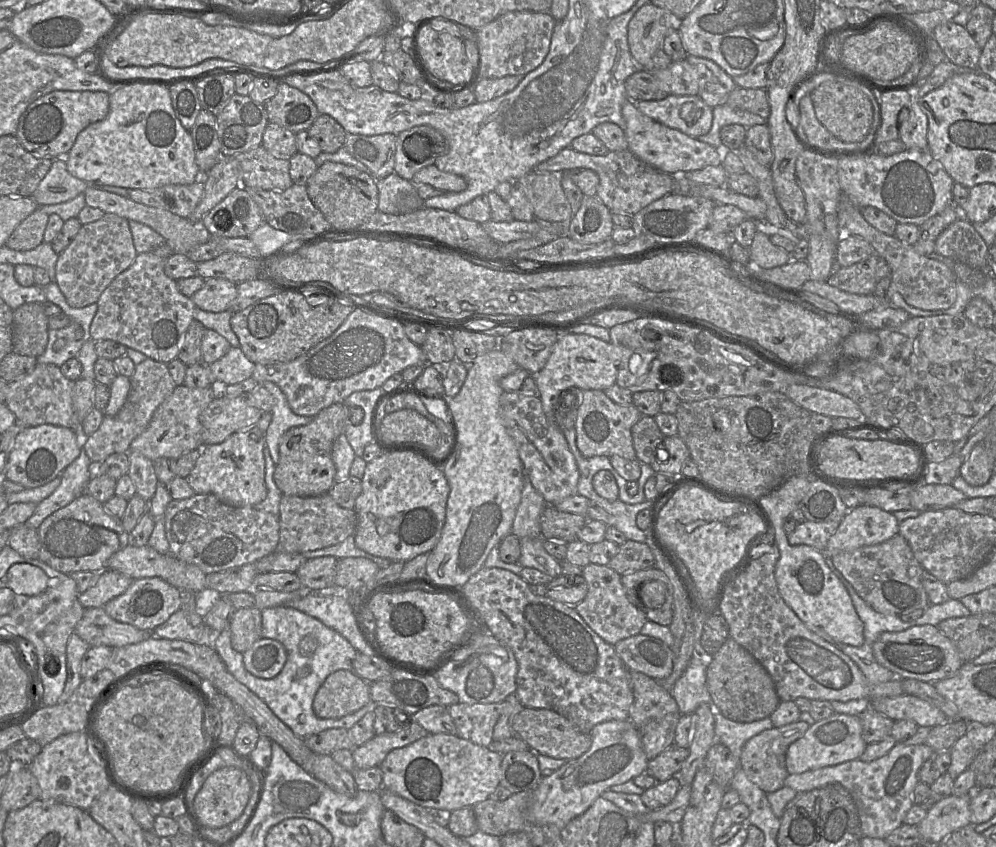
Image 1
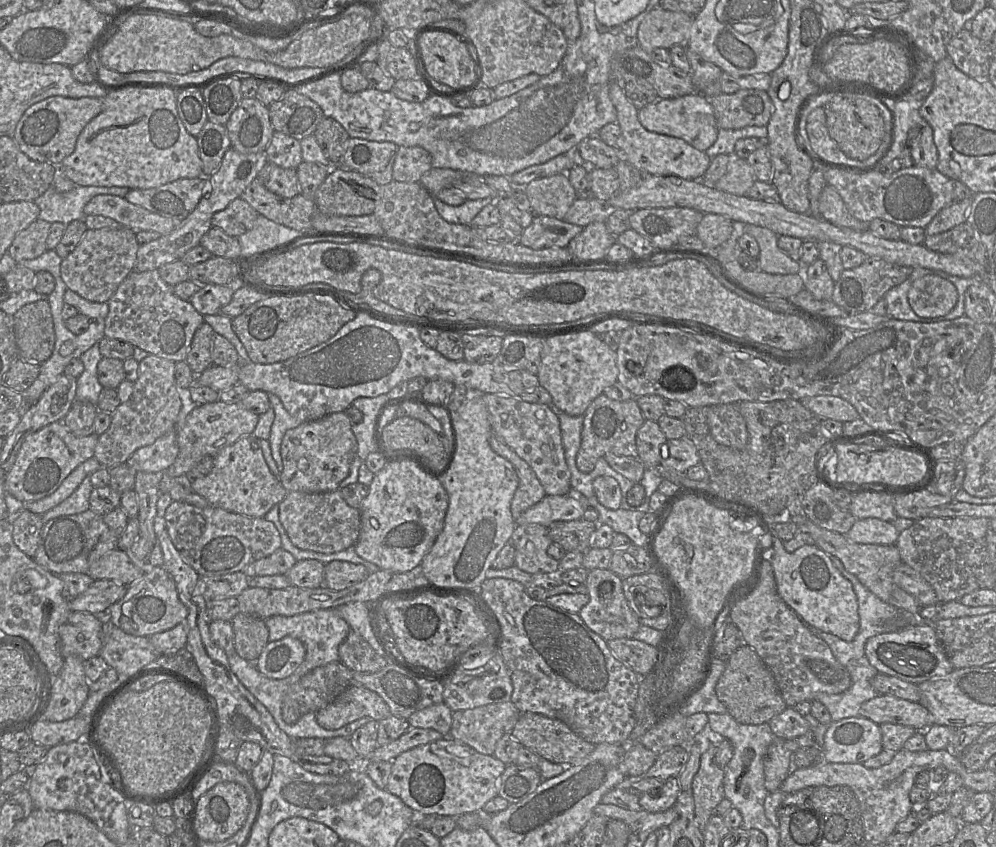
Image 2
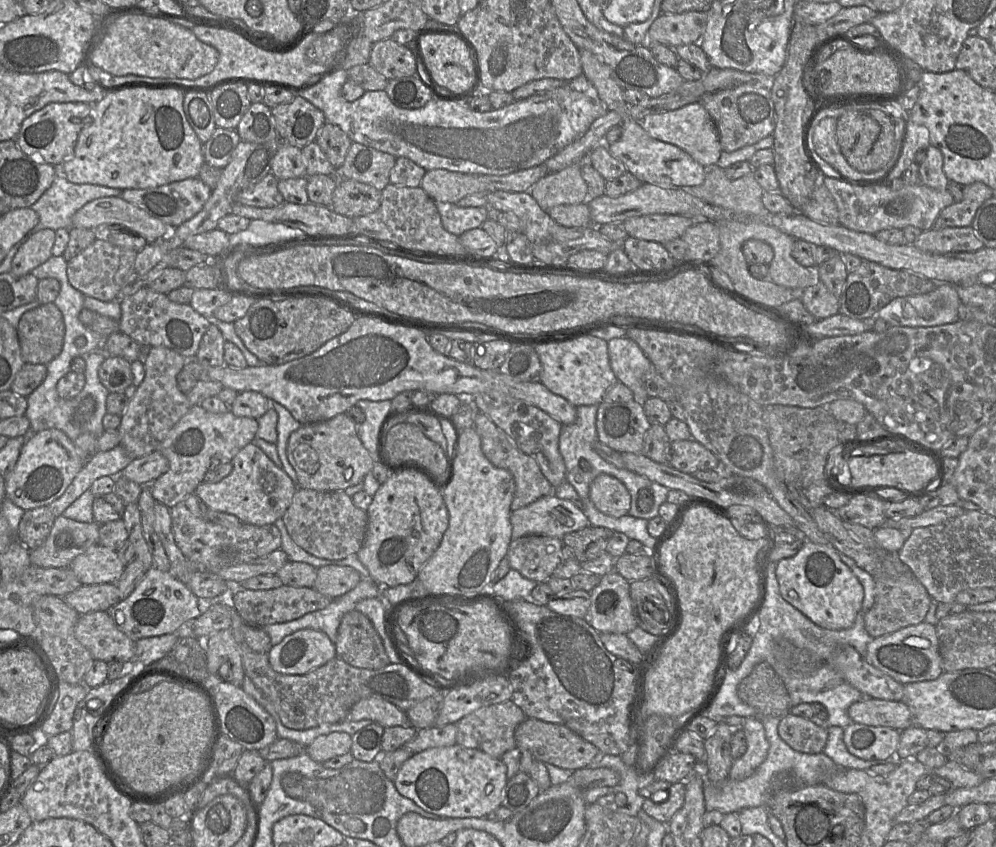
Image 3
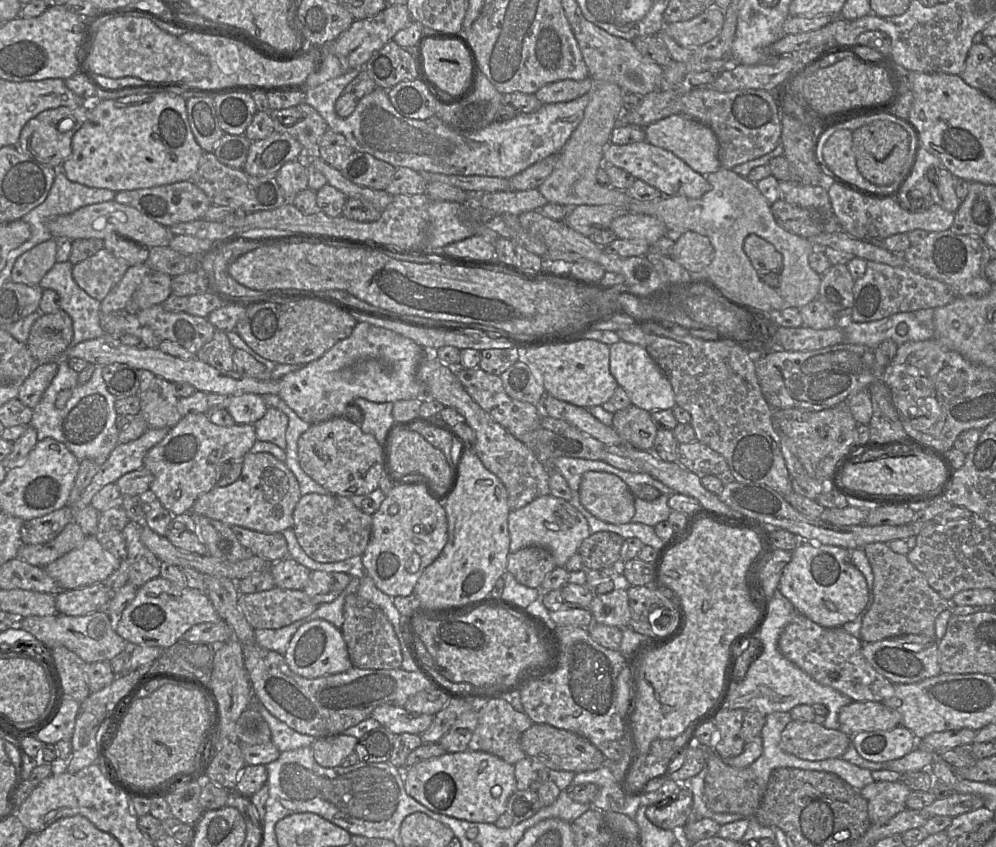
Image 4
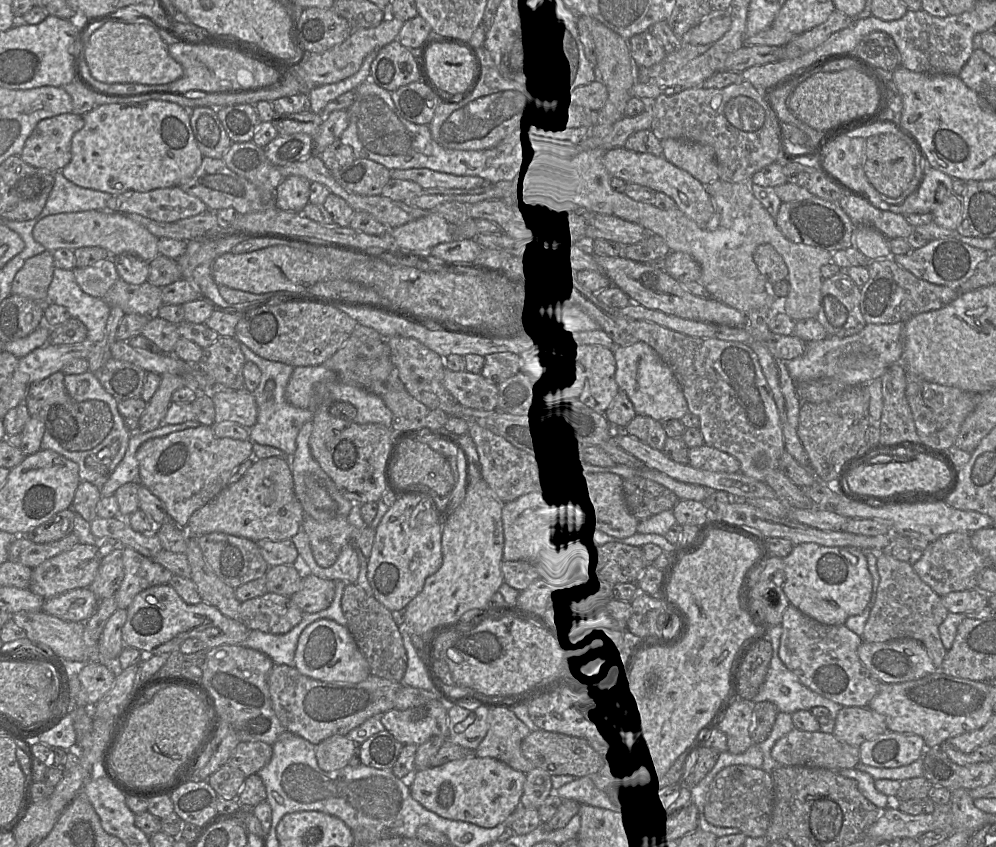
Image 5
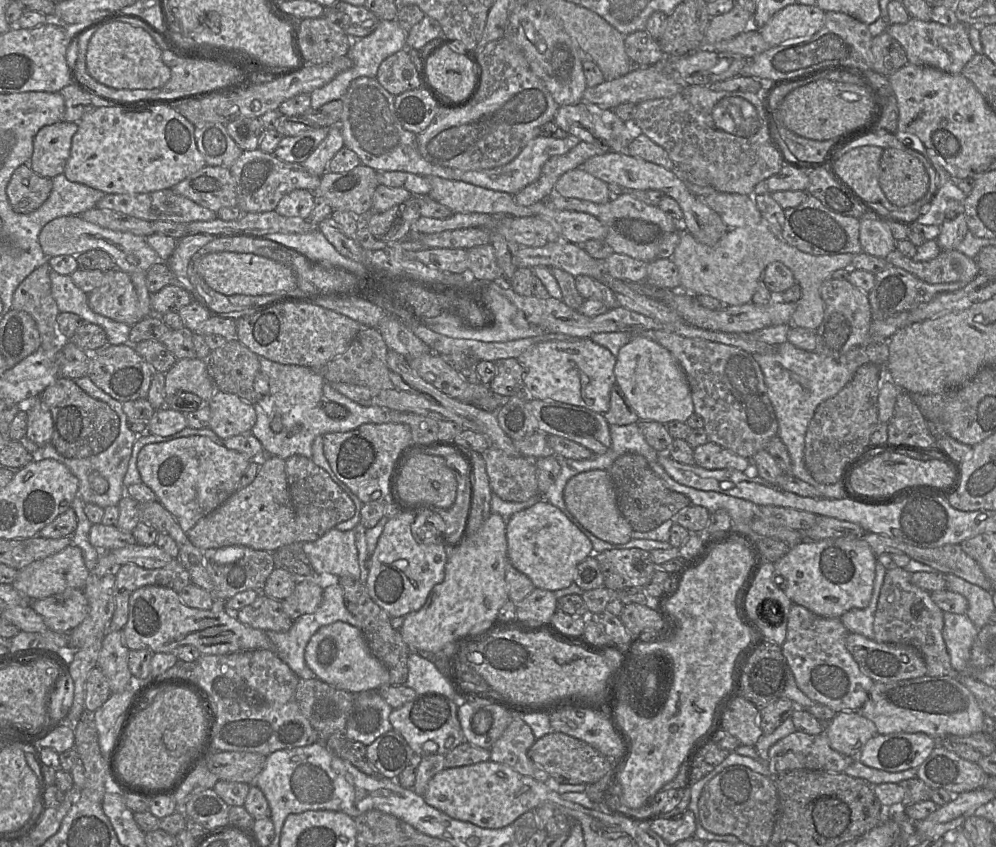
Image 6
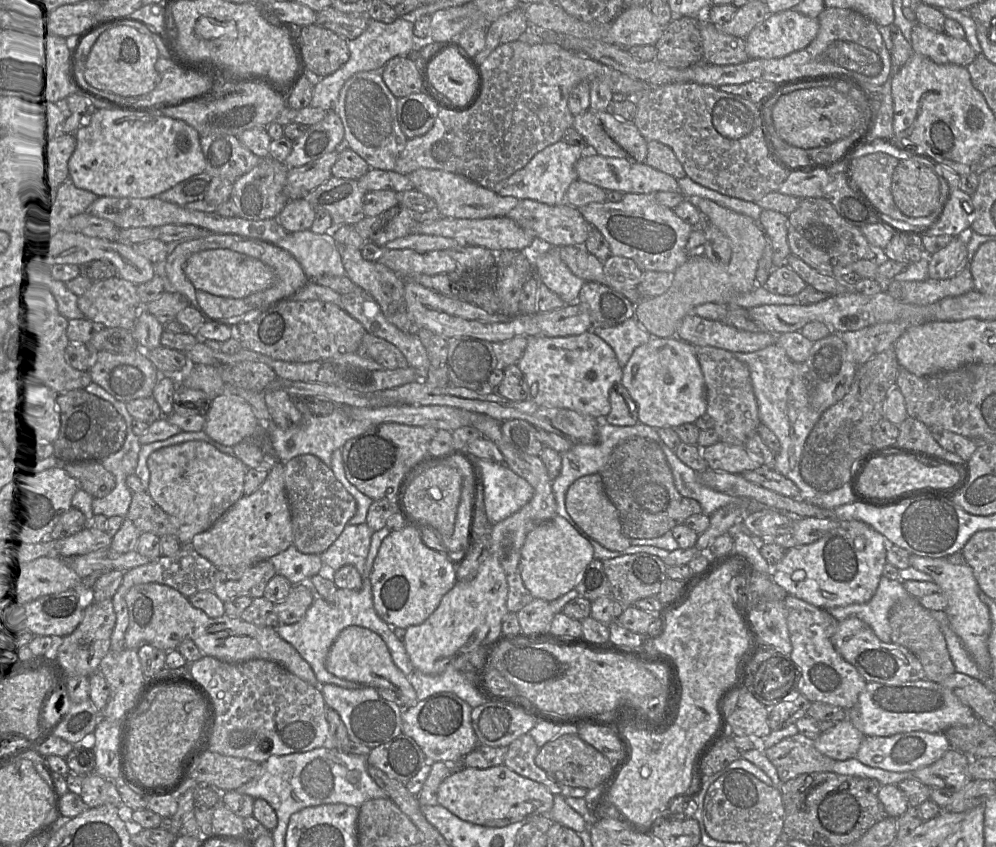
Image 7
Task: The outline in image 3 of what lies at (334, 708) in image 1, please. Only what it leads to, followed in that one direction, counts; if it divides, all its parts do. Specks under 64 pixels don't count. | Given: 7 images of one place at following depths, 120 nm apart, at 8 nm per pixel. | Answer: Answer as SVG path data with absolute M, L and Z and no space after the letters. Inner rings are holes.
M367 697L358 701L350 710L345 721L372 720L383 727L409 727L407 713L381 697Z

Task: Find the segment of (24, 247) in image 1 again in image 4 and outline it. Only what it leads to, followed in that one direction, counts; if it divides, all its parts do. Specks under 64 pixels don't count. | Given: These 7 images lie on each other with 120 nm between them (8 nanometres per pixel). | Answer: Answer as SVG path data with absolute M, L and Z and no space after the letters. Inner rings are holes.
M51 238L20 255L12 269L11 280L31 286L38 286L42 278L56 261L56 241Z

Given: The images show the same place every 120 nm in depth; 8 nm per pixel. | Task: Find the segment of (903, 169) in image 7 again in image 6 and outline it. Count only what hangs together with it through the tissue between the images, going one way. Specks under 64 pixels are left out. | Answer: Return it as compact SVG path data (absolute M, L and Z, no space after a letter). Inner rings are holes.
M886 148L880 159L879 183L887 199L904 207L920 200L928 191L929 174L914 155L898 148Z

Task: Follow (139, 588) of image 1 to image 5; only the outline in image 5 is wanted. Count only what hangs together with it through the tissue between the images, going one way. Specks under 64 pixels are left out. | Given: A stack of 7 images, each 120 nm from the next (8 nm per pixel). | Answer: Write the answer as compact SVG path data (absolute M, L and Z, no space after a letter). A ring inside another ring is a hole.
M169 584L153 586L138 593L127 609L127 619L122 628L122 640L126 647L133 647L144 655L169 655L178 650L181 643L188 638L197 638L203 641L207 648L221 645L239 645L249 636L250 630L241 622L223 615L216 607L202 601L191 605L186 603L175 589Z

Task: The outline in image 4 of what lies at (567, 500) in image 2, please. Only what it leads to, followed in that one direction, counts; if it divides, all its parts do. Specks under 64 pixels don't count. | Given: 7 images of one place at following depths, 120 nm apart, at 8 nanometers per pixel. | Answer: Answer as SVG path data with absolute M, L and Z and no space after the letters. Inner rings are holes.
M551 495L539 497L518 509L511 510L508 517L510 553L538 546L550 551L556 567L565 567L569 558L577 553L582 541L590 536L590 528L585 517L568 501Z

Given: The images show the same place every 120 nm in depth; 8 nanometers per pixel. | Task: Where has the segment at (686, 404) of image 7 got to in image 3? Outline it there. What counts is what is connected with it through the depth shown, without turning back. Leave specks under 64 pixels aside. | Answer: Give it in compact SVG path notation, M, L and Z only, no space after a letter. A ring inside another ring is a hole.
M628 337L613 338L608 341L608 352L612 371L618 381L633 392L635 400L641 400L643 403L644 400L649 398L644 386L644 376L651 368L655 368L654 365L639 345Z

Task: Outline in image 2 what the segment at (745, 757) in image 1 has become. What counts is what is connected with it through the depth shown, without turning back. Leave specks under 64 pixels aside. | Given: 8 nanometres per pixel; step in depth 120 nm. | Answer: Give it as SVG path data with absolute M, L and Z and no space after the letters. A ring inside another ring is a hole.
M812 728L806 734L791 740L781 739L774 735L774 741L769 745L766 755L763 758L764 785L769 793L779 791L780 785L789 775L792 754L802 747L814 746L814 734Z

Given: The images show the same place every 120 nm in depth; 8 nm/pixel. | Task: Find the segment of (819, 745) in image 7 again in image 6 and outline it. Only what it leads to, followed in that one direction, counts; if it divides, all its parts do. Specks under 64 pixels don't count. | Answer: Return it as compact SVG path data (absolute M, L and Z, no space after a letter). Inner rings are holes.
M841 711L830 721L825 736L832 749L857 758L866 743L877 734L872 721L859 711Z

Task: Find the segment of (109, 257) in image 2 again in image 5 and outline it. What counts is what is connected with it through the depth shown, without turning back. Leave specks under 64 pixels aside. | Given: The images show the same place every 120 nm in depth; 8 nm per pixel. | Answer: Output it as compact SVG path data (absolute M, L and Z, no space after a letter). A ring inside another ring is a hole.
M112 257L84 268L74 268L75 279L83 292L103 298L120 278Z

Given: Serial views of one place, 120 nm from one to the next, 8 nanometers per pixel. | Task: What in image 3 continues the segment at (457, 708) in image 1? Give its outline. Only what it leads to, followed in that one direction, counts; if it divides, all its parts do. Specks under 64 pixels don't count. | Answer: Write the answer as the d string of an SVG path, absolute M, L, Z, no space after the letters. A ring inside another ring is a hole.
M511 699L482 707L456 723L457 744L481 750L493 758L501 759L504 753L516 747L515 730L526 718L525 713Z

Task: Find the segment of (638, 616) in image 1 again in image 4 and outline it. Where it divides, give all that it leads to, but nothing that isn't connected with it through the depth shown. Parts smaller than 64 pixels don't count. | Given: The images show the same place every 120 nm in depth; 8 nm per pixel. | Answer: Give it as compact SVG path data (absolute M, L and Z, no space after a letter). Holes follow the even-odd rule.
M615 588L609 593L596 595L589 610L594 623L615 626L619 629L629 627L631 611L625 589Z

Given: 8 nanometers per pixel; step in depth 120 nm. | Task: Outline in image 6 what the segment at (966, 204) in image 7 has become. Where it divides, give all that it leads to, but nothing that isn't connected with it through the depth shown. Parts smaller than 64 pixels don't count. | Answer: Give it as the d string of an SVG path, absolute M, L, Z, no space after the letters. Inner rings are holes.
M953 179L946 181L936 191L928 211L921 214L917 221L925 225L940 226L945 220L964 213L966 196Z

